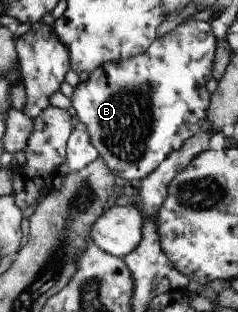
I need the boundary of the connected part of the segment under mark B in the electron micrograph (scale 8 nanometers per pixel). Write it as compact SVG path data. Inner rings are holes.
M187 19L174 28L174 30L166 33L166 38L162 36L156 39L154 44L151 44L144 53L135 55L134 57L128 57L127 59L121 59L120 62L104 62L102 66L96 67L96 70L91 71L86 80L81 80L74 87L71 101L72 106L76 109L75 115L82 124L86 125L92 146L96 147L99 156L105 160L106 166L108 166L116 177L124 179L128 183L132 180L141 180L147 177L162 161L167 159L170 153L178 151L184 144L184 141L194 136L201 128L206 127L208 124L207 108L210 104L211 94L208 92L205 85L210 78L212 78L212 65L214 64L216 43L217 39L214 33L212 33L210 21Z

